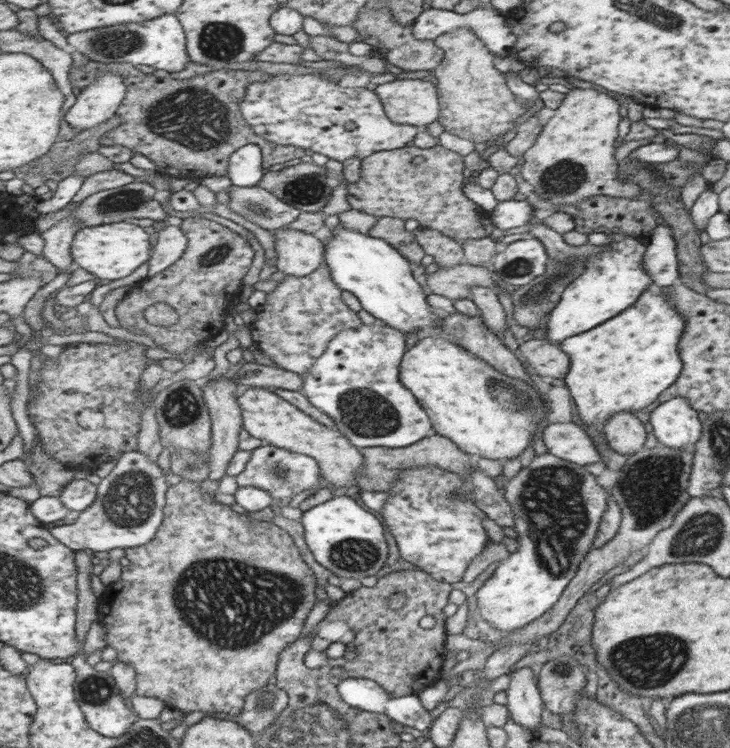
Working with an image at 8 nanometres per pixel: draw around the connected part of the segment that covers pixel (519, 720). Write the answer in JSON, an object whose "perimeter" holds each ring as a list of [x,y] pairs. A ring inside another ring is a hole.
{"perimeter":[[[518,667],[509,671],[506,708],[511,720],[530,732],[540,723],[540,712],[544,704],[537,690],[537,677],[529,667]]]}

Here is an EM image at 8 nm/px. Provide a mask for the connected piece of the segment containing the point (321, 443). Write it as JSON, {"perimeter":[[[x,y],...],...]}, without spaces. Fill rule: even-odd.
{"perimeter":[[[249,387],[241,396],[237,396],[236,402],[241,410],[242,429],[248,432],[249,436],[264,440],[267,445],[283,447],[285,450],[314,458],[321,468],[322,478],[332,490],[359,484],[359,473],[363,473],[365,465],[363,454],[341,431],[323,426],[294,404],[287,403],[285,399],[273,394],[273,391]]]}

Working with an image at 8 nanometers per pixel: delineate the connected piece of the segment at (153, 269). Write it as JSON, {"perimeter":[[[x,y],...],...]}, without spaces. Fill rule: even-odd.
{"perimeter":[[[164,222],[163,229],[158,232],[158,242],[154,253],[147,260],[148,270],[145,280],[148,280],[171,267],[182,255],[186,248],[186,238],[180,227]]]}

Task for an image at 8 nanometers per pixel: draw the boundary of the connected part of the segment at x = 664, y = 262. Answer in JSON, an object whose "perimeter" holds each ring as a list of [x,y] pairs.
{"perimeter":[[[667,225],[655,226],[646,237],[646,252],[642,266],[653,279],[652,286],[667,287],[678,283],[678,267],[674,251],[675,240]]]}

